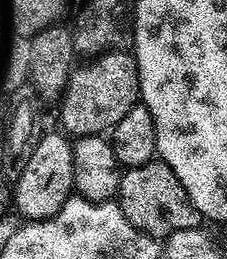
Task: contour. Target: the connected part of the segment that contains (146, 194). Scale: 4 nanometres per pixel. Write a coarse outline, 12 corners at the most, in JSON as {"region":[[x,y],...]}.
{"region":[[157,157],[122,174],[115,202],[158,241],[202,226]]}

